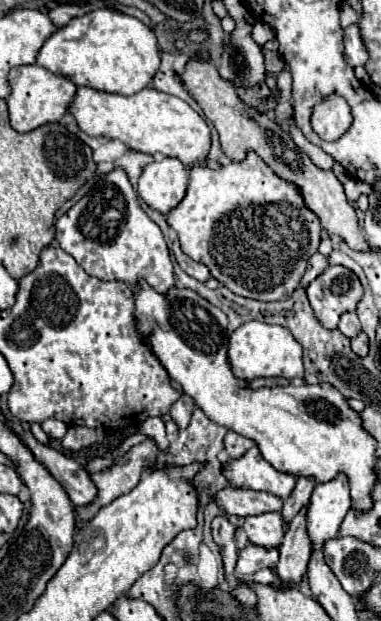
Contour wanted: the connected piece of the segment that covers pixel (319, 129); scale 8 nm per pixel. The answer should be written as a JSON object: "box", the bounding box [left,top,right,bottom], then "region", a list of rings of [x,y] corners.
{"box":[312,94,352,140],"region":[[[330,94],[312,108],[312,130],[324,140],[338,140],[352,126],[352,112],[340,94]]]}

